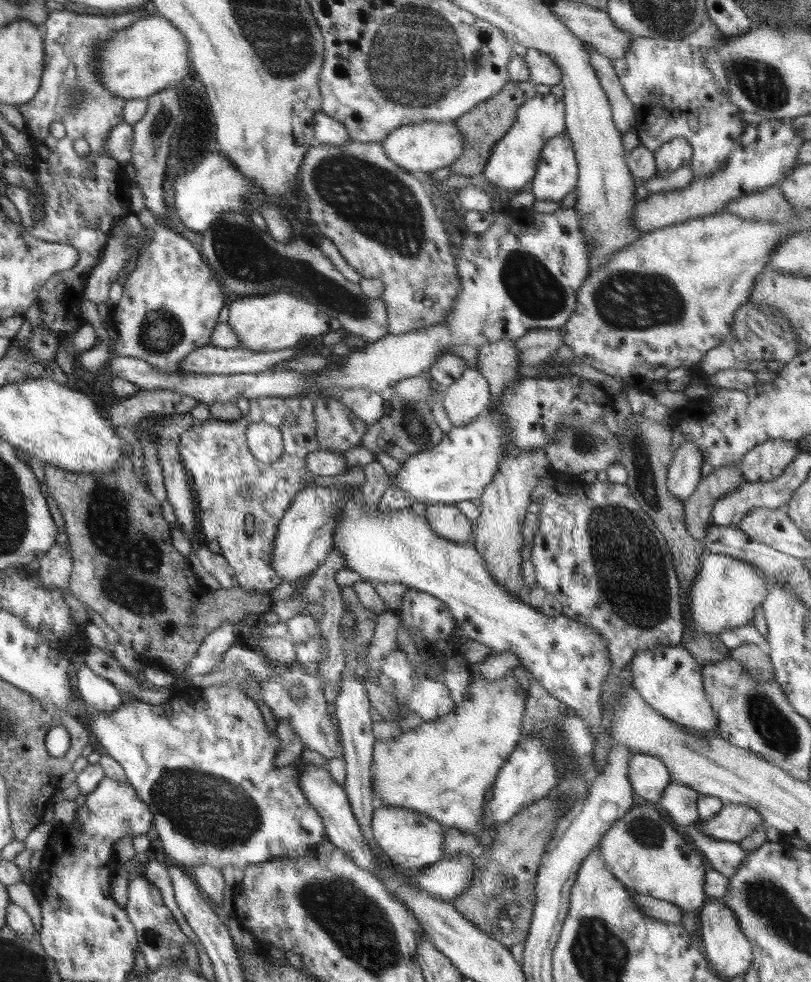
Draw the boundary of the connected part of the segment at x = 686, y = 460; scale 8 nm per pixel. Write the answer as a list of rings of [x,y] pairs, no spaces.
[[[684,442],[680,448],[674,449],[673,461],[669,466],[669,472],[666,478],[666,487],[668,487],[668,493],[674,495],[676,499],[686,503],[690,495],[696,490],[698,483],[702,480],[702,464],[704,464],[704,455],[699,448],[697,442]]]

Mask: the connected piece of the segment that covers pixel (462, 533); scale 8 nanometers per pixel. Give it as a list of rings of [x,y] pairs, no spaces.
[[[456,504],[428,505],[423,516],[439,537],[457,543],[472,543],[474,524],[460,512]]]

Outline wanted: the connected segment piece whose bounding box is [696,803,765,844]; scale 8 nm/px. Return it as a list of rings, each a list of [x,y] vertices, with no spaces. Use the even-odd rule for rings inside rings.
[[[724,803],[711,820],[696,824],[698,829],[715,840],[739,843],[757,827],[765,825],[763,817],[746,804]]]

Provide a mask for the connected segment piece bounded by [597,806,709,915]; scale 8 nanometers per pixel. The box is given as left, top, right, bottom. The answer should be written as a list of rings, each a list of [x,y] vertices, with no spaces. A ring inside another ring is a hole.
[[[632,807],[604,833],[597,848],[608,870],[629,891],[668,900],[678,905],[683,914],[690,915],[706,902],[704,881],[709,866],[682,834],[662,818],[663,815],[663,812],[656,814],[656,808]]]

